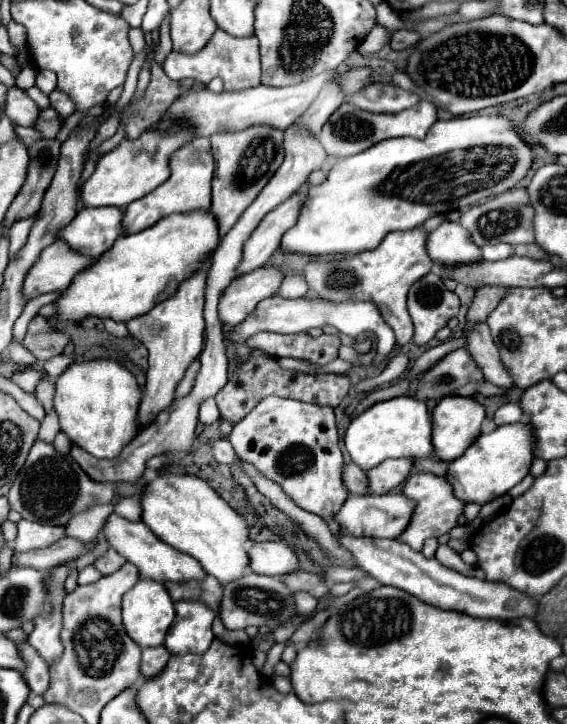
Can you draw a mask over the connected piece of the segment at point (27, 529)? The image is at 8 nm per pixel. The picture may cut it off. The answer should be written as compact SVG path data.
M27 519L19 521L19 537L15 539L13 551L31 551L39 547L49 547L63 537L63 527L51 527L43 523L31 523Z

